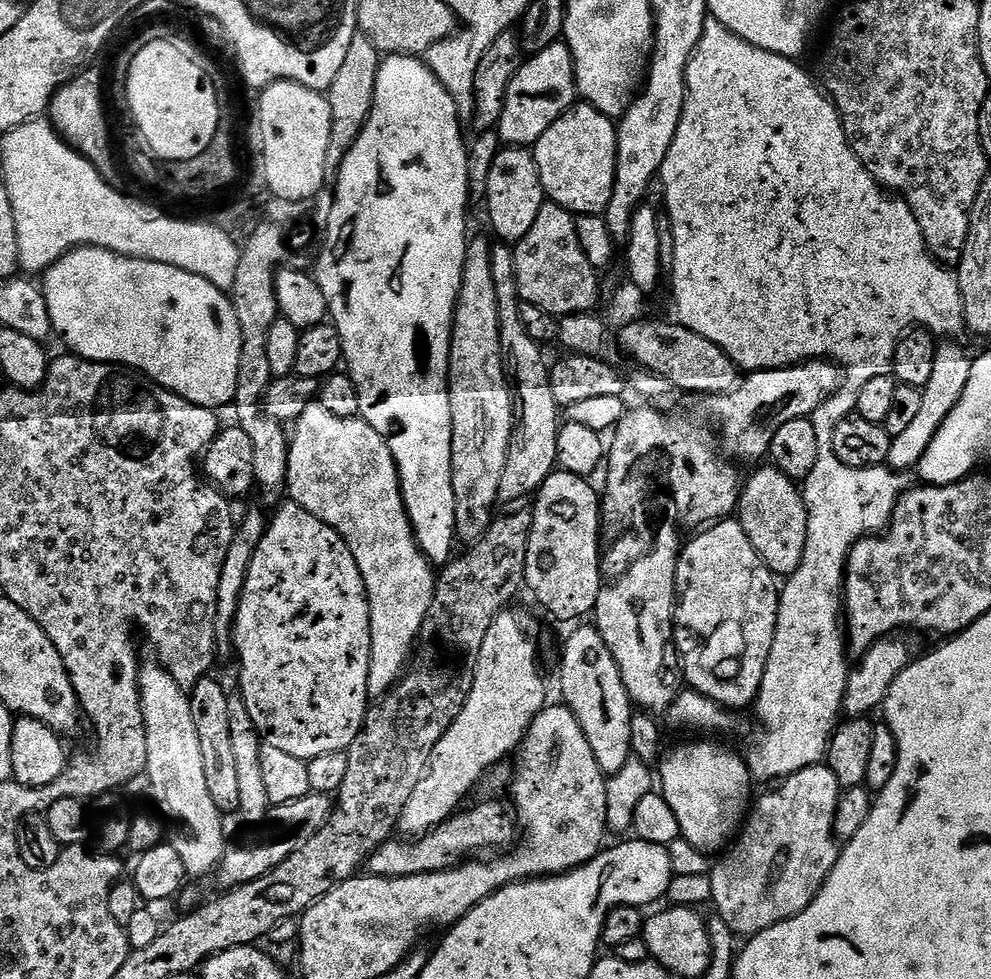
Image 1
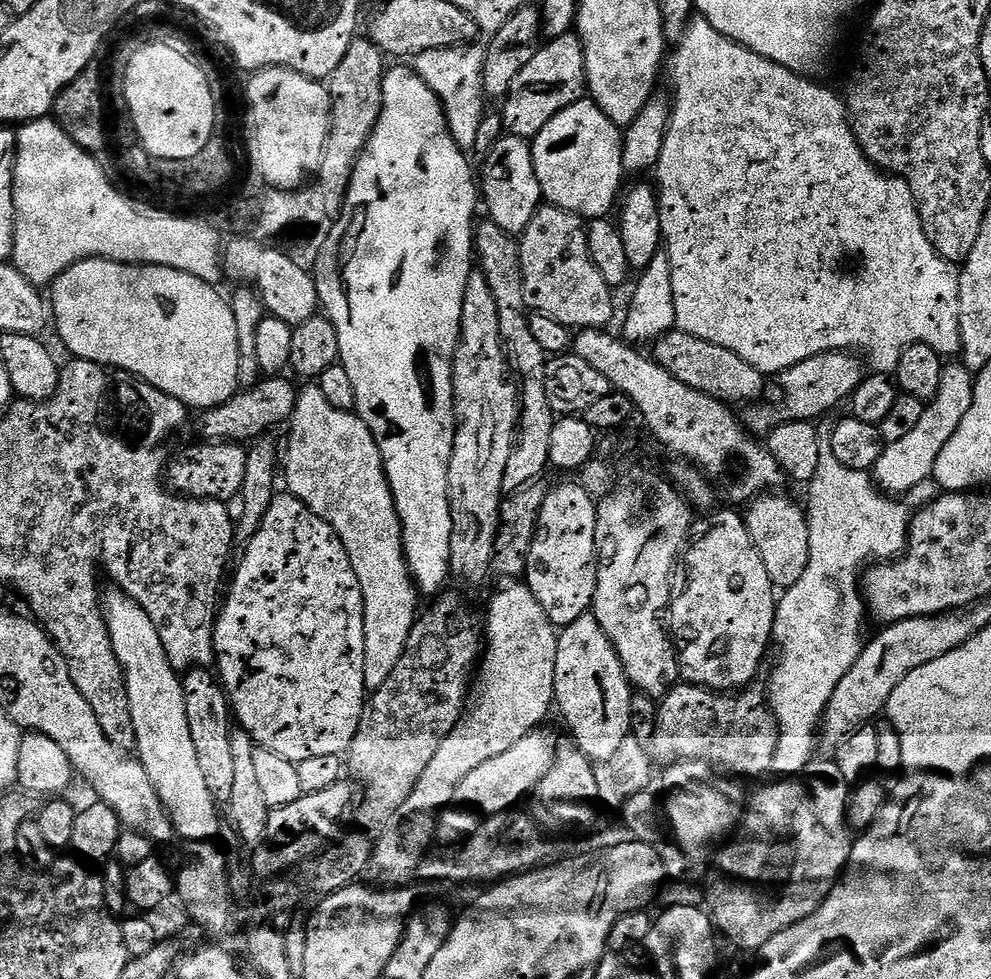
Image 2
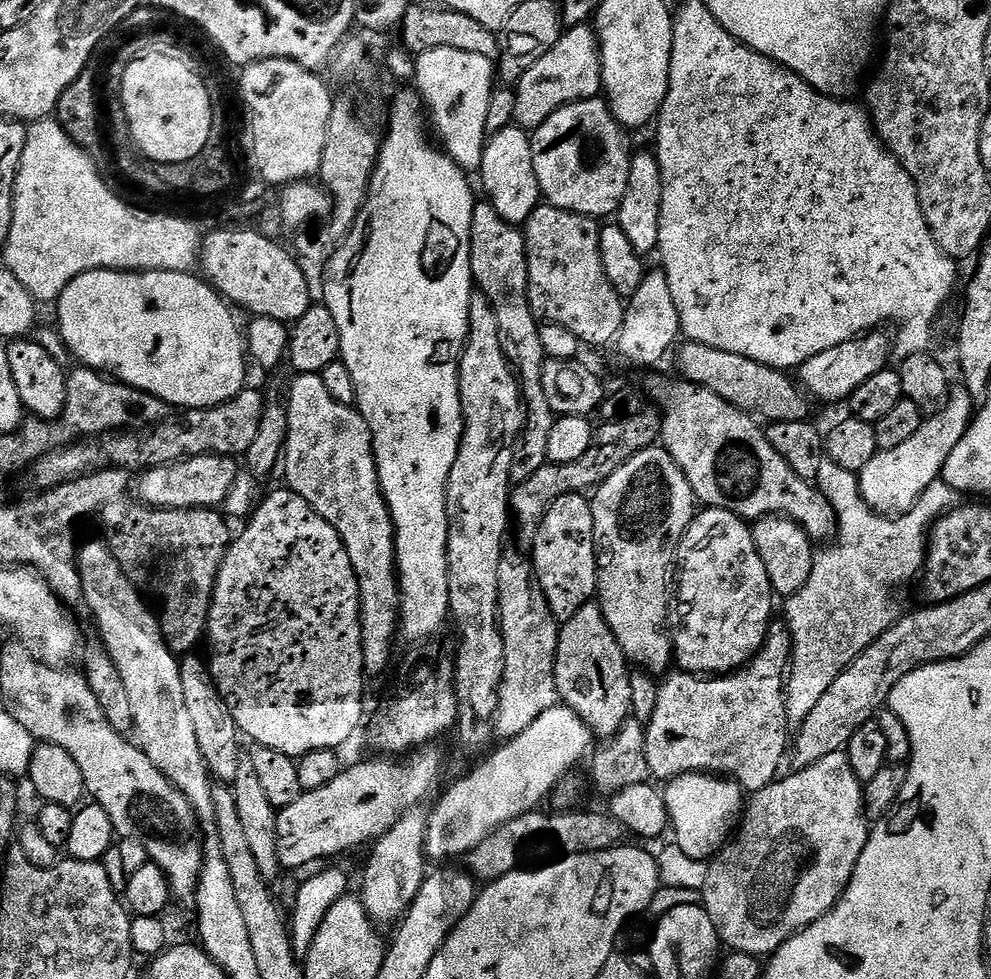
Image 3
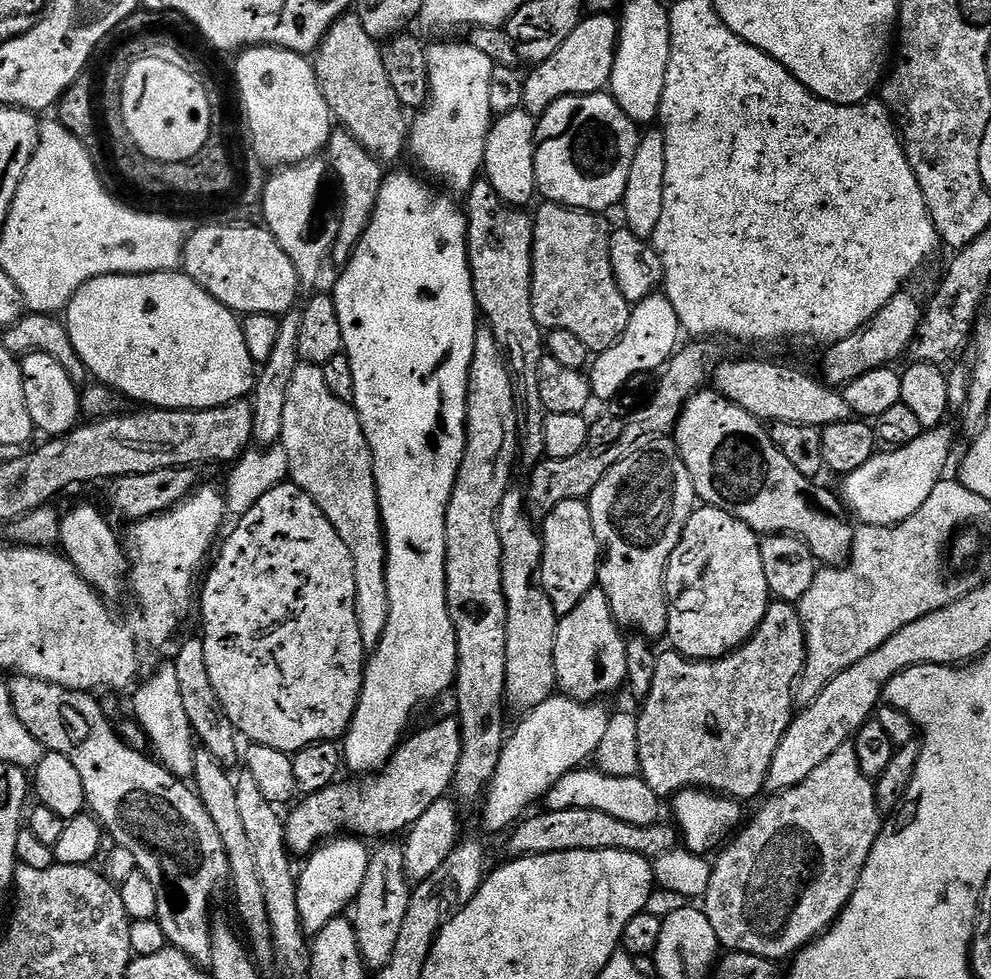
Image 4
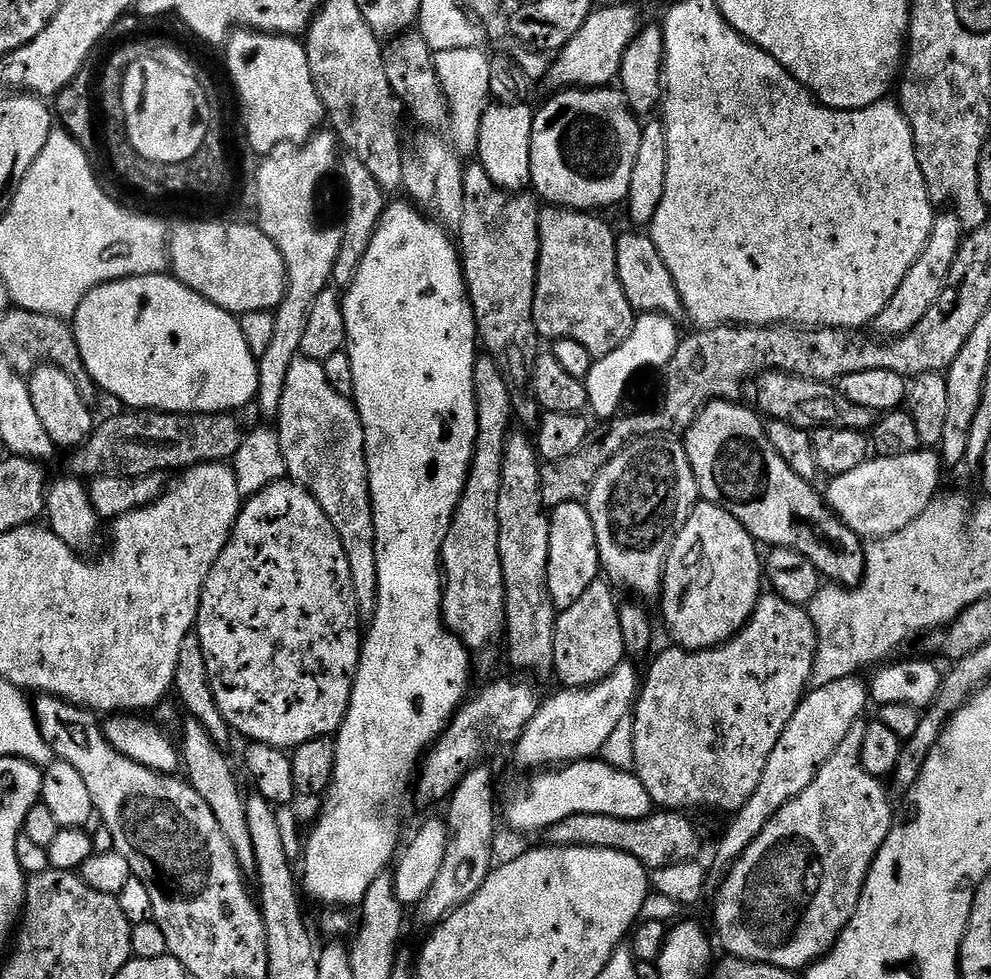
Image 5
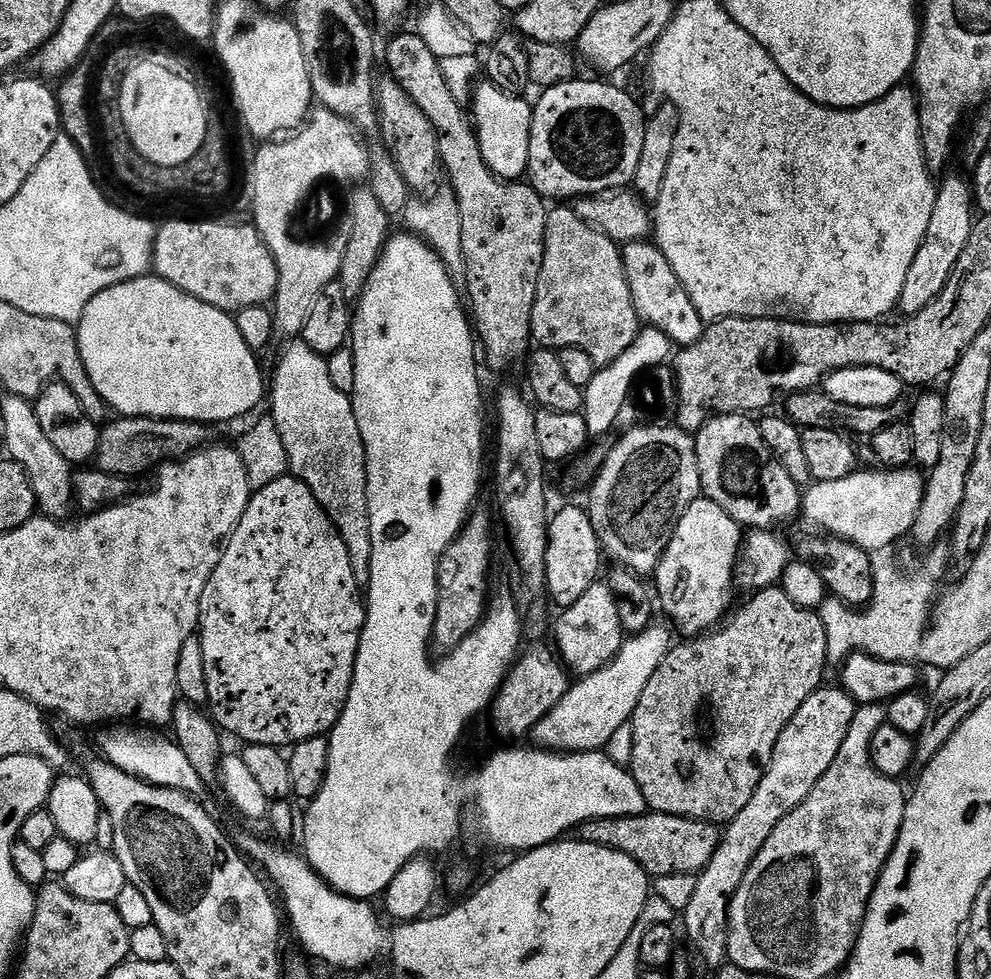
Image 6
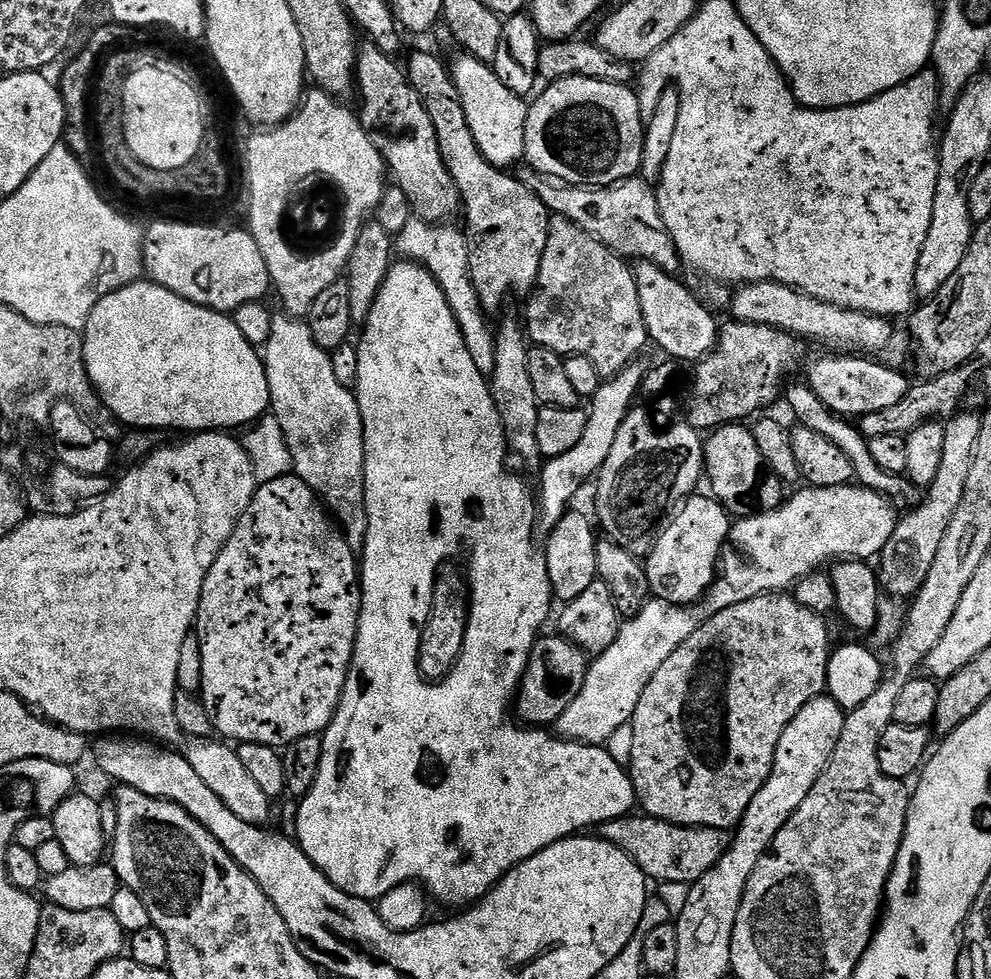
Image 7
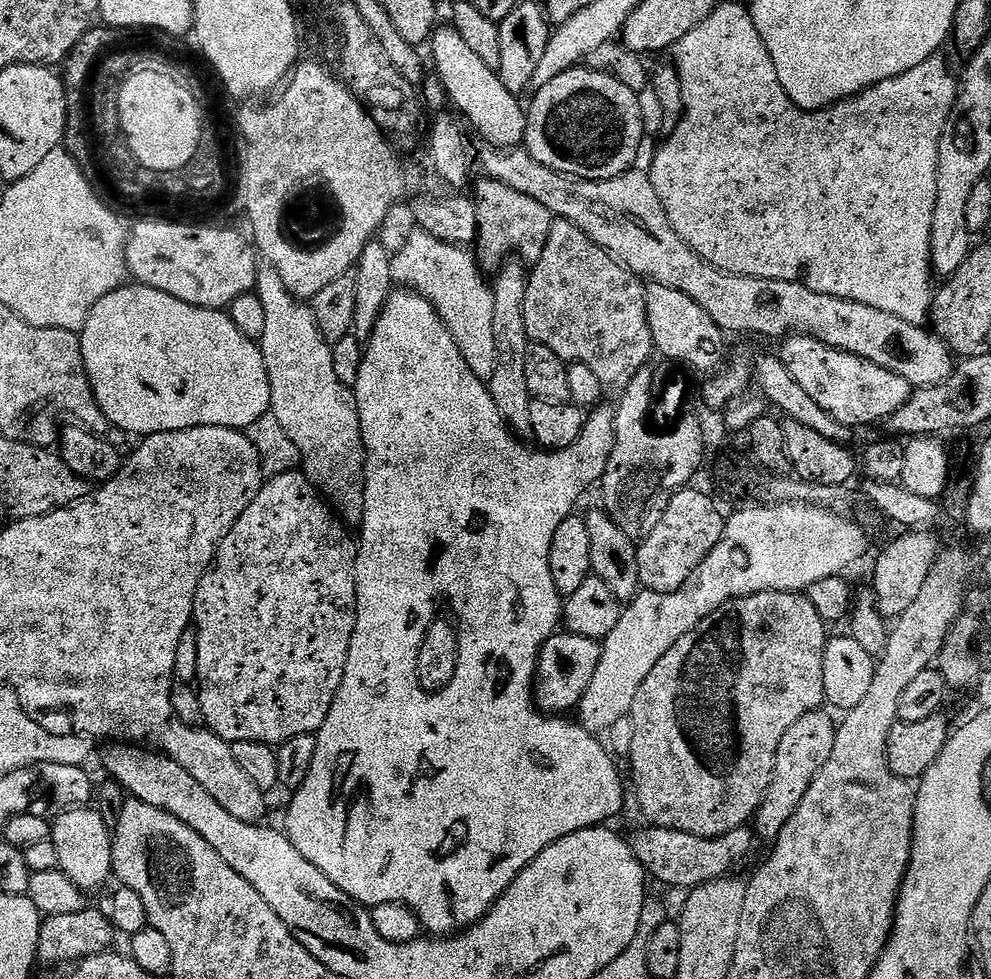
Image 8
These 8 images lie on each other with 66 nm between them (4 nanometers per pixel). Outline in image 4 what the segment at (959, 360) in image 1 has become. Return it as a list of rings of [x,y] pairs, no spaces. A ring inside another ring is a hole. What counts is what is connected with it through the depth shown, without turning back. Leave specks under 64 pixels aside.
[[[937,426],[921,432],[914,442],[910,442],[910,446],[902,446],[893,452],[877,451],[866,466],[843,477],[842,499],[847,511],[860,524],[883,528],[891,528],[918,514],[918,510],[922,510],[922,502],[930,498],[934,486],[945,479],[944,467],[952,456],[952,432],[944,427]]]

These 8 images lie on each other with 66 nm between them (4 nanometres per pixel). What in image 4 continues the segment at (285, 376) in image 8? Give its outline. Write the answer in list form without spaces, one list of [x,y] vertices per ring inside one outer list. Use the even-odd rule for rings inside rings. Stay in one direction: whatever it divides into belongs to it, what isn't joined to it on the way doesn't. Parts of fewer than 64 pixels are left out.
[[[301,363],[294,370],[290,390],[286,390],[286,411],[282,417],[280,444],[289,458],[291,483],[297,484],[326,514],[330,526],[338,530],[338,538],[346,542],[350,558],[354,558],[354,578],[356,579],[356,613],[365,649],[375,650],[382,636],[388,617],[388,595],[386,594],[386,562],[388,551],[384,548],[384,525],[380,522],[380,503],[374,482],[372,455],[366,442],[366,434],[360,425],[360,416],[352,404],[342,402],[330,394],[330,389],[322,378],[322,367]]]

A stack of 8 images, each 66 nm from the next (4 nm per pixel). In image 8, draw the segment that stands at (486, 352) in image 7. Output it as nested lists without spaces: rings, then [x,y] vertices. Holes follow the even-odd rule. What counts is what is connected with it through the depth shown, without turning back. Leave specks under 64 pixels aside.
[[[419,230],[410,234],[406,246],[392,258],[393,281],[420,293],[434,306],[440,320],[450,330],[462,358],[466,358],[466,366],[486,382],[494,374],[494,366],[498,366],[498,346],[494,346],[492,284],[484,284],[483,274],[477,257],[467,247],[447,244],[434,238],[434,234]]]

